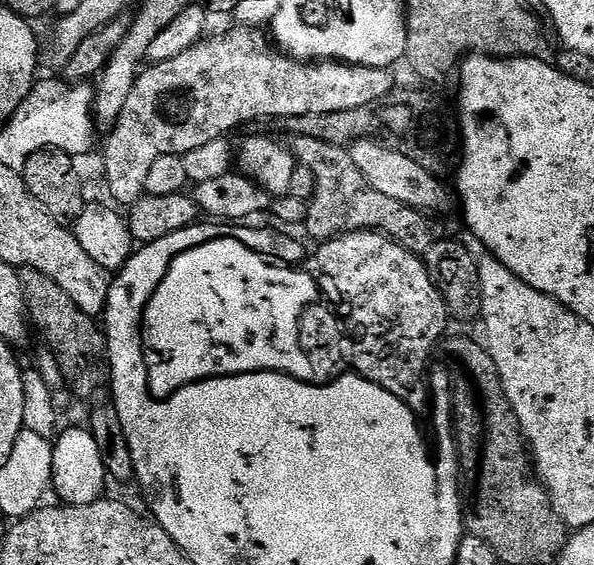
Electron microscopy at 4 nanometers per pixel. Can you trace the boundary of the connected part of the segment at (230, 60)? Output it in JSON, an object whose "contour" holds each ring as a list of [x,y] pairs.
{"contour":[[[242,25],[232,28],[224,35],[200,39],[169,61],[151,63],[148,71],[140,70],[103,151],[107,191],[117,202],[130,205],[143,198],[145,173],[157,157],[188,155],[208,141],[230,136],[234,127],[254,119],[272,121],[361,109],[393,89],[390,70],[292,59],[272,46],[262,30]]]}

